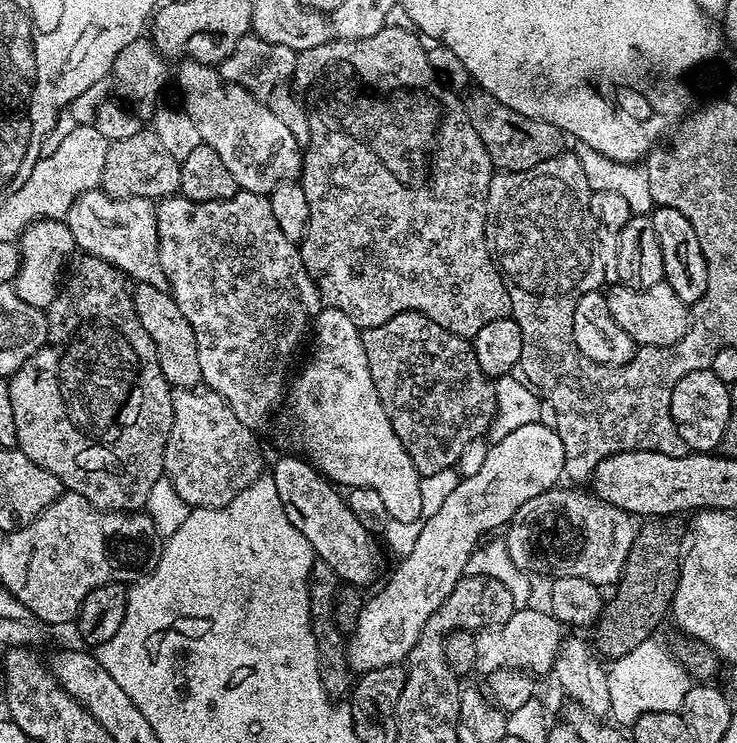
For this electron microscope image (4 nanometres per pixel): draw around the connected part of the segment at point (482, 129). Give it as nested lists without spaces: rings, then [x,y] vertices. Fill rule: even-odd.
[[[469,91],[469,96],[463,97],[464,109],[470,118],[470,126],[478,130],[478,138],[482,138],[482,146],[486,146],[490,154],[493,169],[501,172],[530,170],[538,166],[538,162],[546,162],[565,151],[566,137],[558,126],[550,126],[550,122],[538,118],[526,118],[526,114],[518,114],[518,110],[502,106],[502,102],[488,92],[475,91]]]

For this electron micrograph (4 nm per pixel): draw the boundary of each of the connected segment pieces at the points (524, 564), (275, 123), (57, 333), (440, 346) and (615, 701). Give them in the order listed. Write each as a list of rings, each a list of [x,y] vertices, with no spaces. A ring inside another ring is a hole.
[[[557,486],[538,494],[538,498],[530,498],[530,502],[526,502],[526,506],[516,511],[514,518],[506,526],[508,536],[503,537],[503,542],[510,550],[514,566],[529,574],[541,572],[542,575],[548,576],[547,578],[586,578],[586,582],[594,582],[597,586],[615,585],[624,573],[628,551],[636,541],[637,521],[613,504],[600,500],[595,494],[589,494],[587,491],[575,492],[572,488],[564,487]]]
[[[187,58],[179,61],[174,84],[180,87],[182,110],[198,126],[201,141],[234,174],[237,189],[268,194],[281,181],[299,177],[302,146],[290,134],[290,129],[277,118],[267,103],[248,96],[249,89],[242,84],[229,84],[221,78],[213,65]]]
[[[85,255],[84,261],[72,272],[72,277],[65,279],[59,292],[46,309],[48,317],[48,342],[43,344],[30,359],[13,372],[8,380],[10,390],[10,406],[14,409],[14,430],[16,431],[16,447],[30,462],[42,466],[42,470],[50,470],[54,478],[60,480],[67,491],[82,494],[86,502],[90,502],[103,512],[127,512],[129,514],[143,509],[154,482],[164,476],[164,455],[166,442],[170,438],[170,426],[174,422],[174,406],[172,405],[173,387],[162,374],[162,366],[158,362],[158,354],[154,350],[154,342],[146,330],[142,330],[142,322],[134,310],[130,280],[123,272],[100,257]]]
[[[403,312],[386,322],[382,322],[382,326],[363,329],[362,335],[364,349],[366,350],[366,362],[370,362],[370,378],[374,378],[374,386],[385,404],[386,414],[392,417],[394,434],[398,434],[398,442],[402,442],[402,446],[406,446],[406,454],[410,454],[410,462],[414,462],[414,466],[419,470],[421,477],[438,474],[438,470],[452,468],[455,465],[455,460],[479,436],[483,437],[487,433],[488,429],[492,427],[492,420],[496,417],[496,386],[493,377],[487,376],[482,370],[482,366],[478,366],[478,354],[474,354],[471,339],[459,336],[442,326],[438,326],[438,322],[426,318],[421,312]]]
[[[655,639],[642,642],[642,646],[634,646],[630,654],[611,661],[608,668],[610,682],[611,719],[620,726],[631,726],[642,714],[650,714],[654,710],[679,712],[694,680],[688,671],[681,666],[671,651],[656,644]]]

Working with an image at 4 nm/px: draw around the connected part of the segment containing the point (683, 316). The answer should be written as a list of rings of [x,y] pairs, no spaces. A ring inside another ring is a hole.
[[[661,282],[649,288],[627,288],[625,284],[617,283],[615,287],[606,292],[608,309],[614,322],[618,322],[618,326],[622,326],[638,346],[670,346],[688,332],[689,305],[684,304],[668,284]]]

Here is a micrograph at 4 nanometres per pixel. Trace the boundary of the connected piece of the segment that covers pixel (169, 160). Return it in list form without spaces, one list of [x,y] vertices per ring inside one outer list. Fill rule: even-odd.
[[[141,130],[131,138],[118,138],[106,150],[106,166],[102,166],[100,188],[114,199],[157,198],[174,196],[180,190],[180,161],[170,154],[151,130]]]

